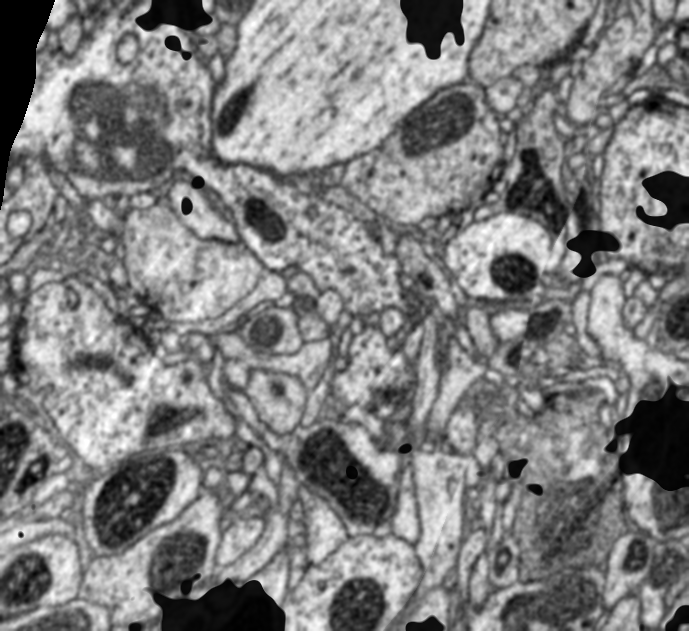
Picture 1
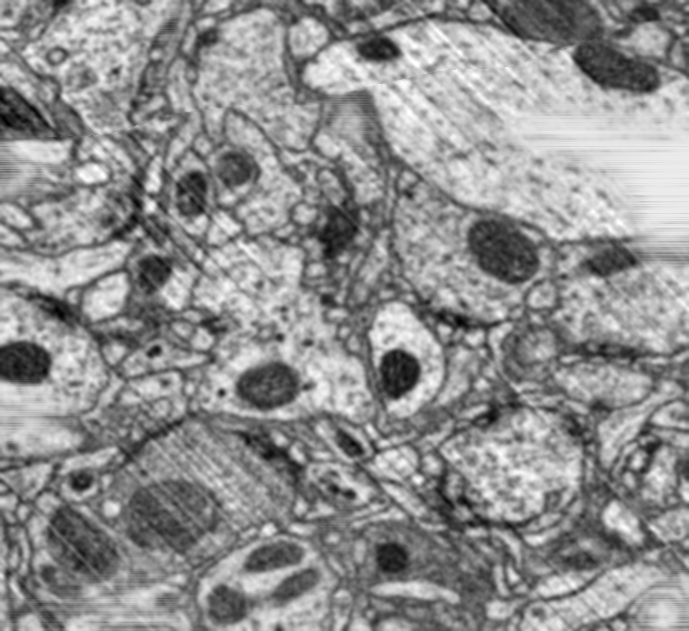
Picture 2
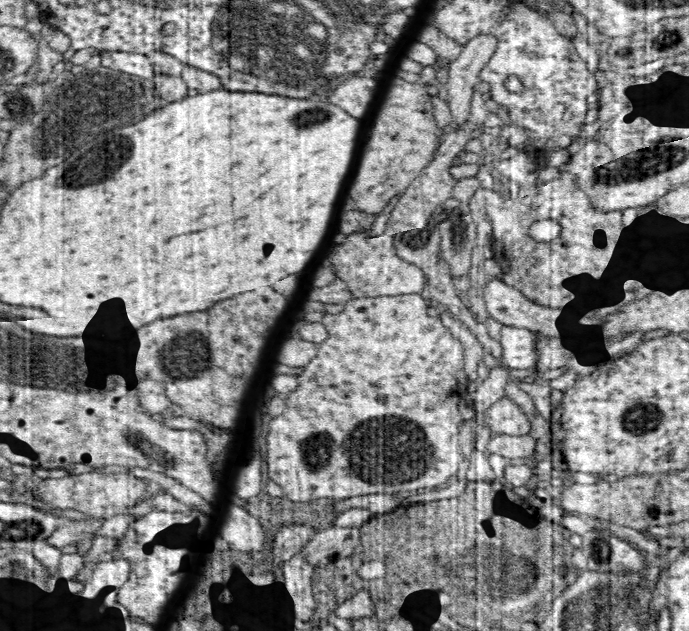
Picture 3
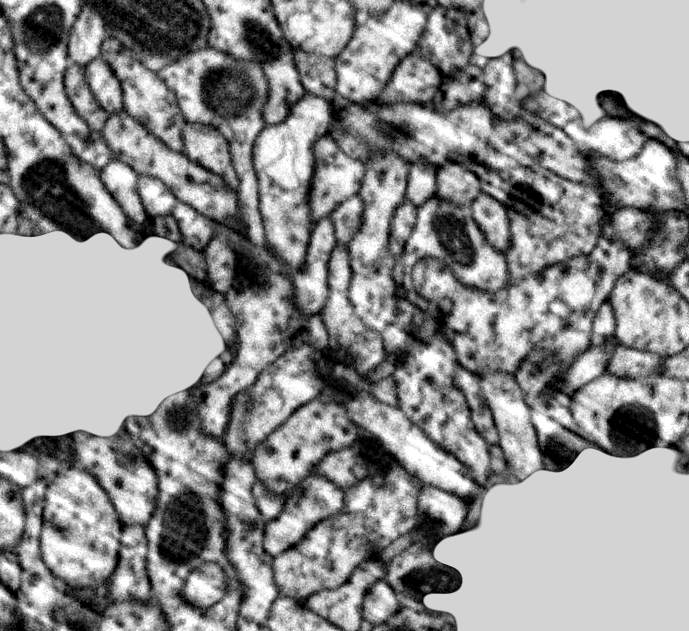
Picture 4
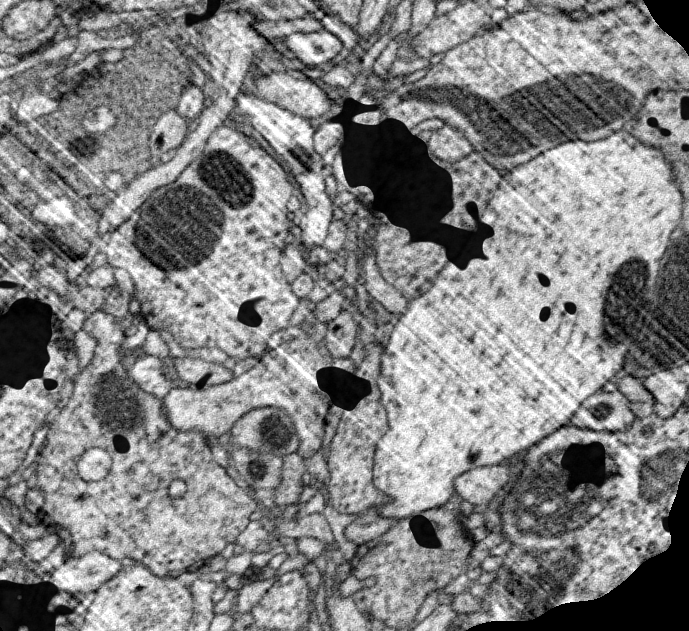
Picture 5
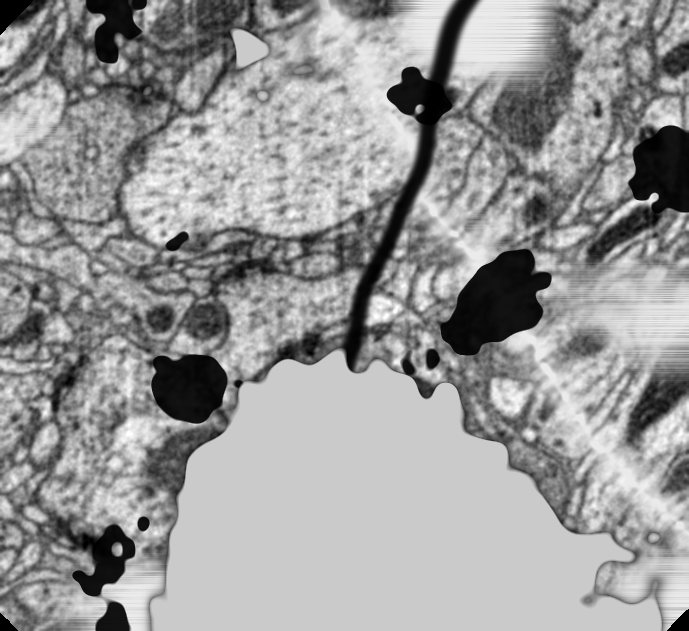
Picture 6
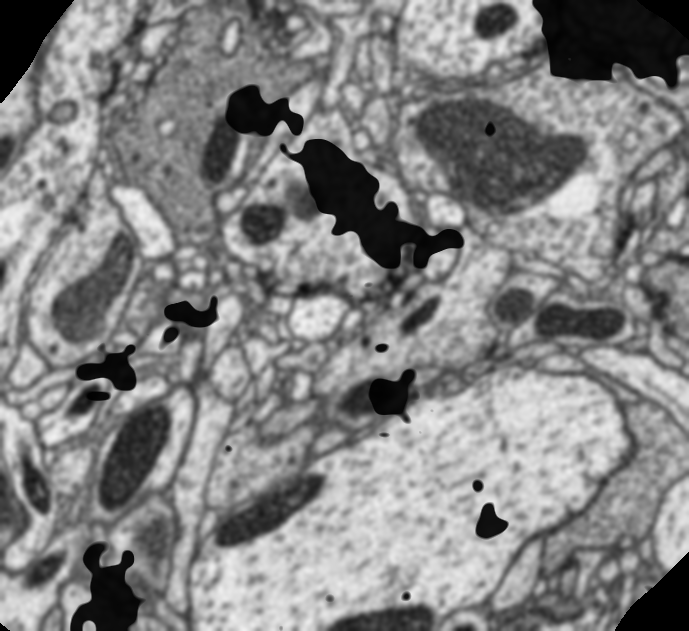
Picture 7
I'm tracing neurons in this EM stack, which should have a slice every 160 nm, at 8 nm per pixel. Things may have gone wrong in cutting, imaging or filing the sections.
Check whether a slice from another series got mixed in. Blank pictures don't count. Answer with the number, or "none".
4

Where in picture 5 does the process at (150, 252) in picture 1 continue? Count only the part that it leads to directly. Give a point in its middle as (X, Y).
(351, 486)

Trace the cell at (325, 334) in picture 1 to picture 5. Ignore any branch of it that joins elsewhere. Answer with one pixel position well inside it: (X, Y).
(295, 376)

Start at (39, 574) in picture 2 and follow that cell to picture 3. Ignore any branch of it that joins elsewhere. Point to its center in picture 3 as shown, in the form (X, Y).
(591, 630)

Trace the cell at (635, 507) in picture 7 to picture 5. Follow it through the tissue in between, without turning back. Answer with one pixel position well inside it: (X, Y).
(402, 566)

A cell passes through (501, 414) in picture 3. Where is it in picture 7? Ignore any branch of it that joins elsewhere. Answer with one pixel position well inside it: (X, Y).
(530, 156)

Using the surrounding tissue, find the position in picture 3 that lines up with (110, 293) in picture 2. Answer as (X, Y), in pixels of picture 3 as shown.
(542, 353)

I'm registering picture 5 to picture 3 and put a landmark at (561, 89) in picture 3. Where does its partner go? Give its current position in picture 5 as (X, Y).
(259, 598)

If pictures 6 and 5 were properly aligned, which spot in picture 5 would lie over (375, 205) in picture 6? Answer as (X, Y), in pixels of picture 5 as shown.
(418, 301)

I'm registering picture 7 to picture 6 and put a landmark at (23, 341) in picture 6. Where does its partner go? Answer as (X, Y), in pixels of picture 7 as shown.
(677, 272)

